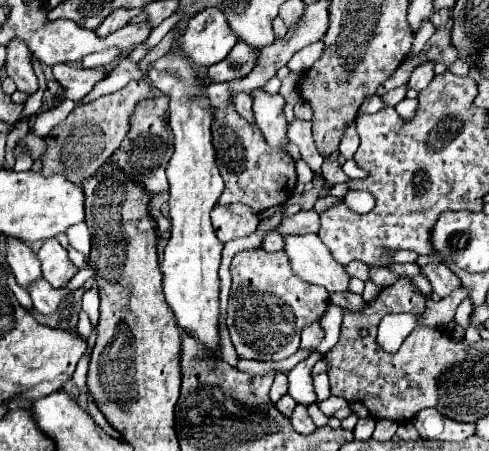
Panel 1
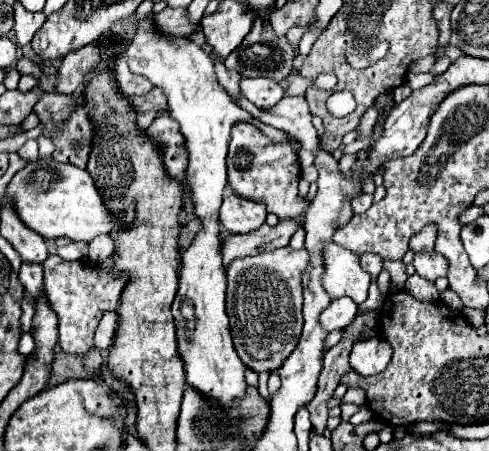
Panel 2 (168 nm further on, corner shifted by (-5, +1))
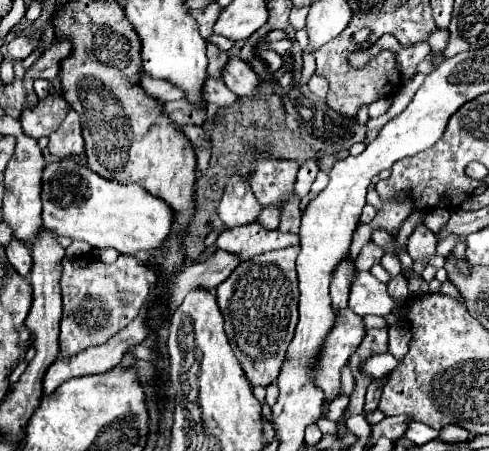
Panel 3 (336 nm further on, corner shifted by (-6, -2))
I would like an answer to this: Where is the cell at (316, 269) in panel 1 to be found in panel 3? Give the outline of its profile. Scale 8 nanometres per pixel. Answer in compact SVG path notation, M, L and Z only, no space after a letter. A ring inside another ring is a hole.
M354 271L350 287L350 309L356 315L388 315L396 301L388 295L386 285L380 283L370 271Z

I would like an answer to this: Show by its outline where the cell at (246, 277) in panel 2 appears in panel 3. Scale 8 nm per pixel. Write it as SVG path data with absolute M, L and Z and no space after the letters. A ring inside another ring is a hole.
M286 247L286 249L274 249L258 257L252 257L240 263L232 271L232 275L216 287L216 299L226 321L224 329L230 339L230 347L236 359L240 361L250 385L268 387L270 383L276 381L286 357L286 349L294 337L294 329L298 323L298 277L296 277L298 251L300 247Z

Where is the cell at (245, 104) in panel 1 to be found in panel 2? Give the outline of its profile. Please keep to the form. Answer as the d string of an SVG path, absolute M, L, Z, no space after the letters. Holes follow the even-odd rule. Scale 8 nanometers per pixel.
M215 62L215 74L217 74L217 80L219 80L219 84L227 90L227 94L229 96L241 96L241 90L239 90L239 74L237 72L233 72L233 68L225 68L225 64L223 62Z

